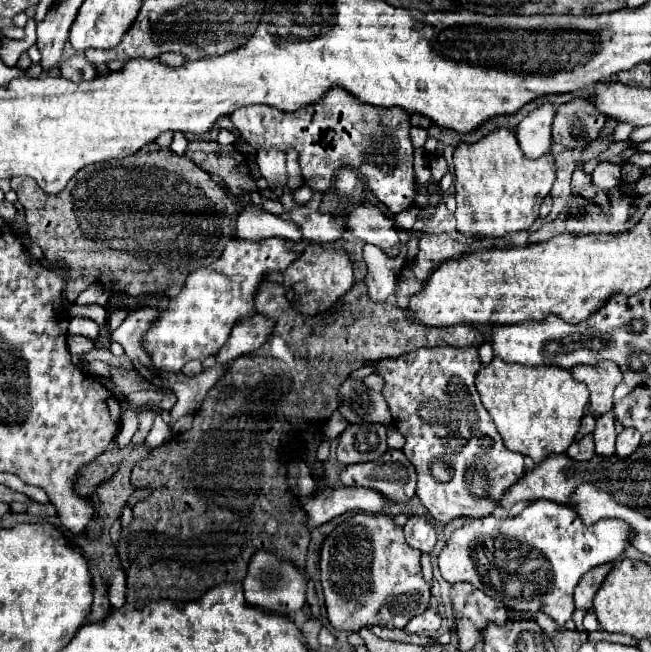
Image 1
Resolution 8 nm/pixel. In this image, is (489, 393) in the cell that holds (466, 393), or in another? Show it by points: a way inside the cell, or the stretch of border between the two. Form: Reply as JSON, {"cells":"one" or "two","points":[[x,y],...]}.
{"cells":"two","points":[[483,365],[475,379],[476,390],[480,395],[480,400],[497,426],[497,431],[502,435],[504,446],[508,450],[523,454],[525,457]]}

